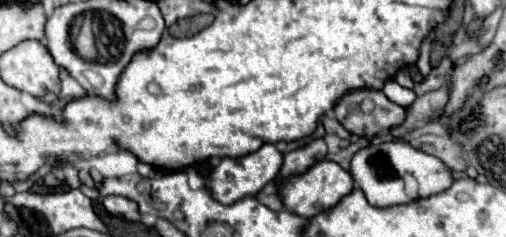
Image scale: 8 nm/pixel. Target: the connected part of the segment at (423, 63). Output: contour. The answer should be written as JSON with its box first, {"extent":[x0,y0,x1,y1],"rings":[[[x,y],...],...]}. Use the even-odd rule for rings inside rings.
{"extent":[417,38,431,78],"rings":[[[427,38],[427,40],[423,42],[423,46],[421,46],[421,56],[419,56],[419,60],[417,60],[417,68],[419,68],[419,72],[423,74],[423,78],[427,78],[429,72],[431,72],[431,66],[429,66],[429,50],[431,50],[431,40]]]}

